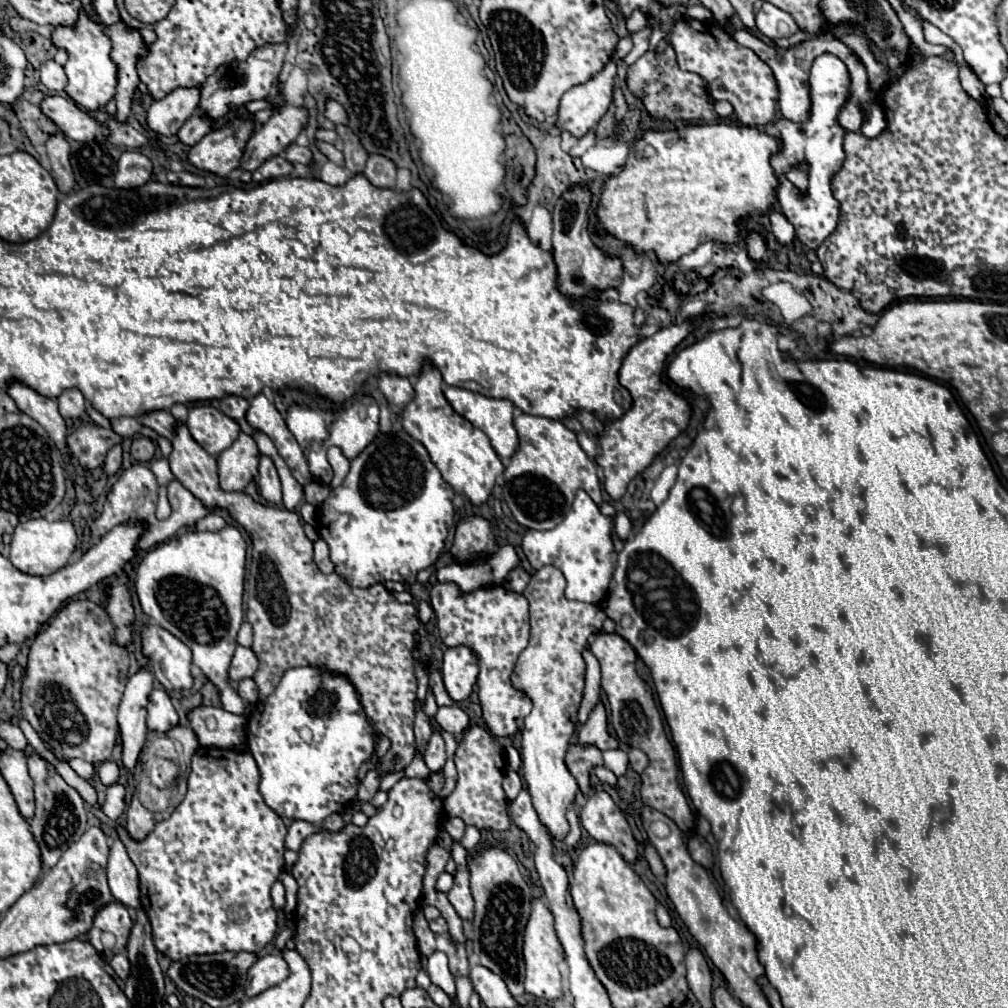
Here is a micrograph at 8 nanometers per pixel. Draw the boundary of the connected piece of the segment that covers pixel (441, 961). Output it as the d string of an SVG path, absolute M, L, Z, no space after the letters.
M434 951L430 957L428 957L428 963L426 963L426 973L430 975L432 983L446 989L448 995L454 995L456 987L454 987L454 977L452 973L448 971L448 959L442 951Z

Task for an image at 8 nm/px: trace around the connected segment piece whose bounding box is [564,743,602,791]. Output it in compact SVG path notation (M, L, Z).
M574 743L564 759L568 771L578 781L580 791L588 791L590 787L590 771L594 765L602 765L602 751L598 747L582 747L580 743Z

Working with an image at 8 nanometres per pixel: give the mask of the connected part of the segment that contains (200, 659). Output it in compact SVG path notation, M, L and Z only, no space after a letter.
M226 525L216 533L188 531L178 535L154 549L150 549L136 569L136 593L140 605L148 617L154 619L162 629L170 631L192 651L192 663L202 669L202 673L220 689L222 707L230 713L242 715L244 701L228 683L228 667L236 649L236 633L244 621L242 593L244 593L244 567L246 567L246 541L234 525Z

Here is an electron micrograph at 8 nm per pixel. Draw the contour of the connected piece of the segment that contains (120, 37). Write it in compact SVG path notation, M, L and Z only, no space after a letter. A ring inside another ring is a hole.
M118 21L110 27L106 27L108 37L112 39L112 59L118 65L118 87L116 87L116 119L120 123L126 123L130 115L132 97L138 87L138 75L136 75L136 63L146 55L146 43L142 35L136 29L126 27L126 23Z

